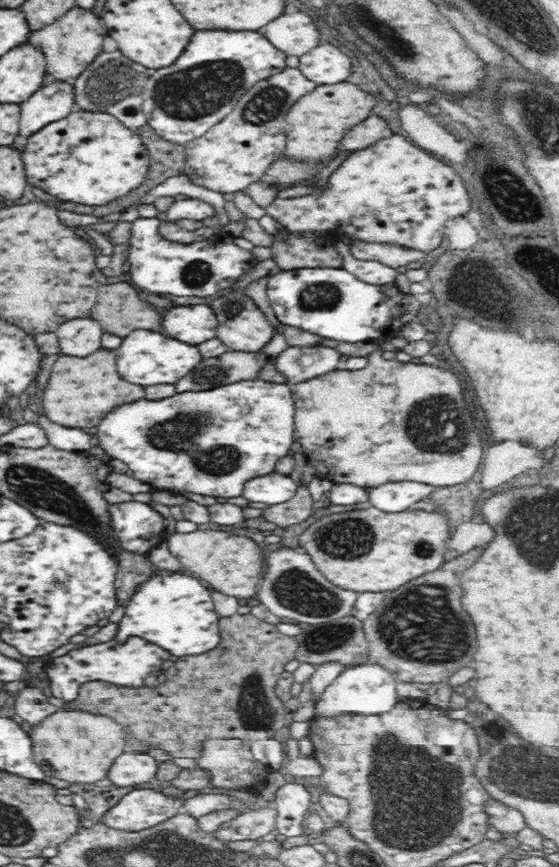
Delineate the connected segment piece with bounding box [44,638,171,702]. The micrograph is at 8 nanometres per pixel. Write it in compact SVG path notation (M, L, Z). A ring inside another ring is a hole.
M114 638L108 642L72 649L62 656L52 657L46 662L44 672L48 675L51 696L70 702L78 696L80 684L84 682L102 681L130 688L144 686L144 680L152 672L156 672L159 666L162 666L162 662L170 660L170 656L170 652L142 638L128 638L125 643Z

